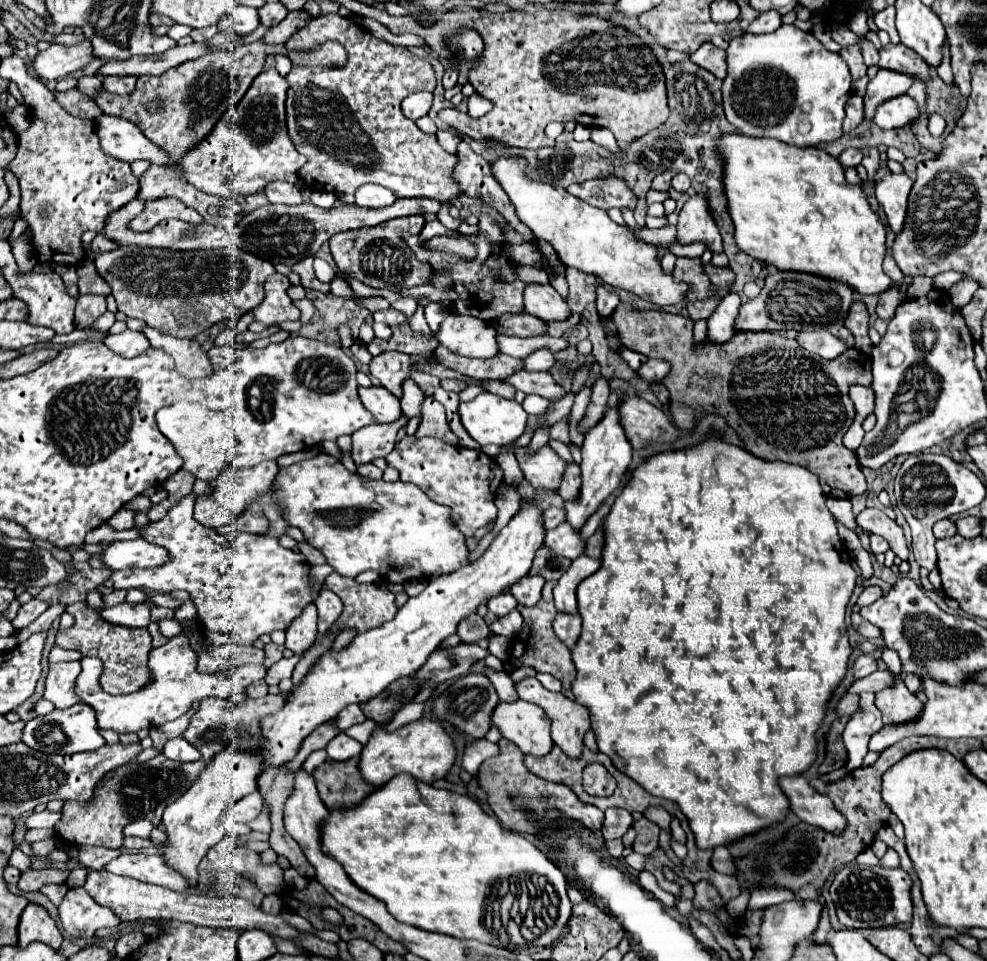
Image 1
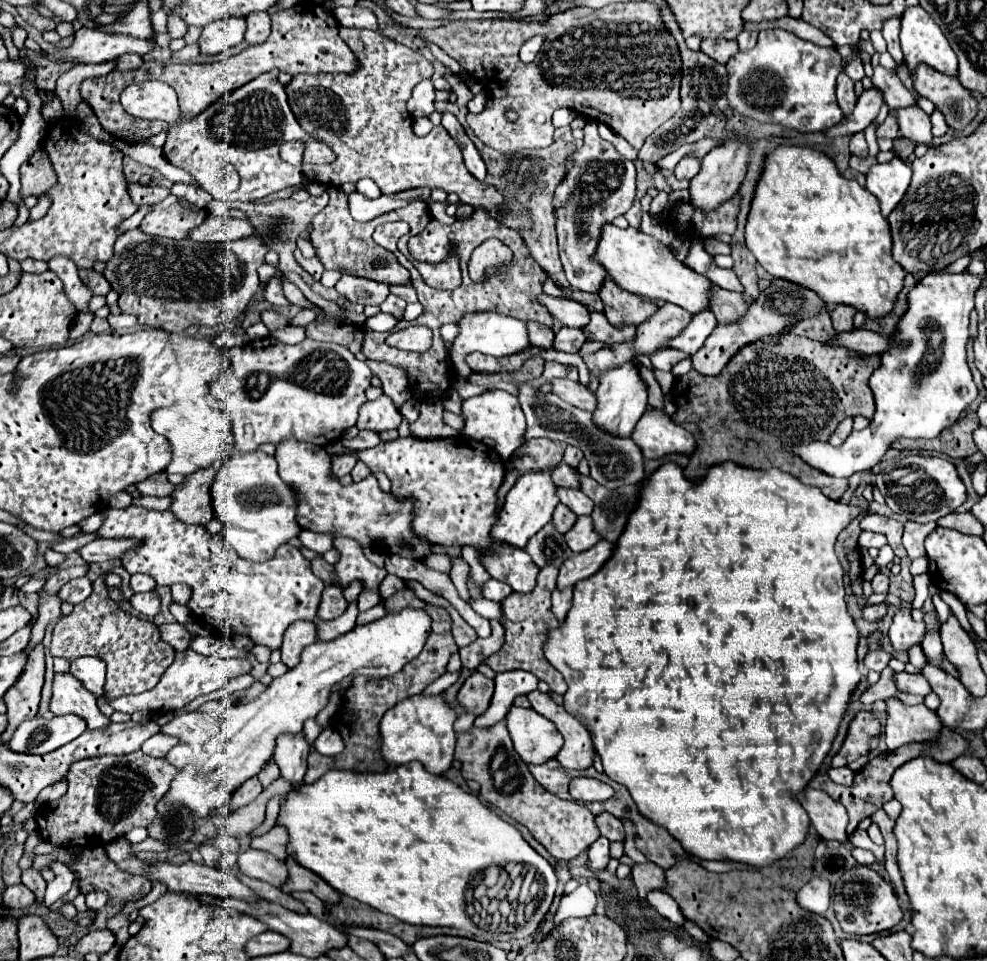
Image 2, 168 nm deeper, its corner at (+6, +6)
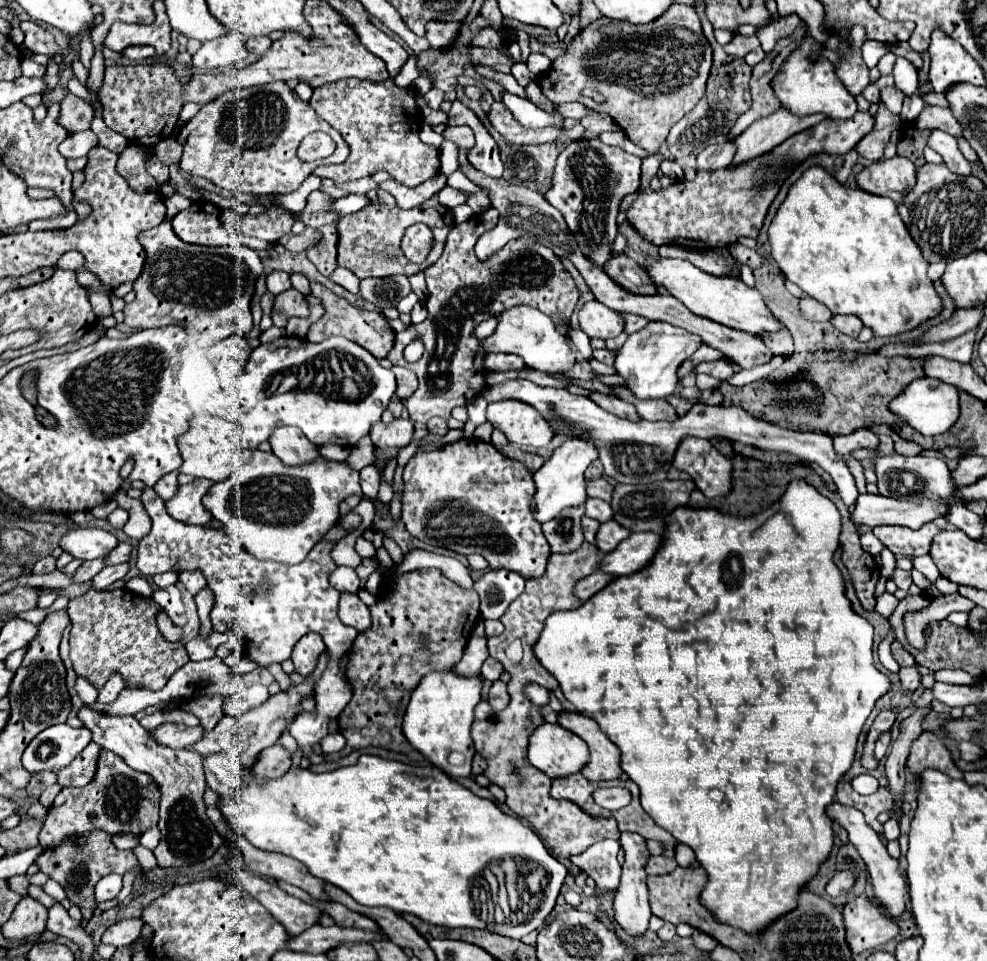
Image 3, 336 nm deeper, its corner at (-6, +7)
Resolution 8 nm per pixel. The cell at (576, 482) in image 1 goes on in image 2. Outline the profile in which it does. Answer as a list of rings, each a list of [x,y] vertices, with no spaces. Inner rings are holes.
[[[557,489],[557,495],[561,503],[565,503],[575,515],[591,515],[593,503],[583,491],[569,491],[569,489]]]

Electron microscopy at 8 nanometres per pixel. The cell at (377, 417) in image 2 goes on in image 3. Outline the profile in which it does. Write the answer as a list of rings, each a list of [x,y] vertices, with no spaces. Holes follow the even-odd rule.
[[[393,418],[391,424],[385,424],[385,422],[377,422],[371,432],[369,432],[373,444],[377,448],[381,448],[381,454],[383,454],[383,460],[387,462],[389,456],[395,452],[395,448],[401,448],[401,446],[407,446],[413,438],[413,422],[407,420],[407,418]]]

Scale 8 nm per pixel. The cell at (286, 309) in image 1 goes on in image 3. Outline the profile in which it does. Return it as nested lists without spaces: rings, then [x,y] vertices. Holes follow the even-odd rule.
[[[271,272],[267,276],[267,290],[271,294],[277,296],[277,294],[289,290],[289,288],[291,288],[291,276],[287,272]]]

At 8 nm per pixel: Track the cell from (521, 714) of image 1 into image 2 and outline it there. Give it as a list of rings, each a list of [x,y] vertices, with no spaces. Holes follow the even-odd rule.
[[[511,707],[505,721],[515,751],[527,765],[547,763],[563,747],[563,737],[559,735],[557,727],[533,709]]]

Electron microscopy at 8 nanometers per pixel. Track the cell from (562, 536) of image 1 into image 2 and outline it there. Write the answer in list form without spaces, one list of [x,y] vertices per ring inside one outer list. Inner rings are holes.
[[[587,515],[577,519],[573,529],[569,533],[565,533],[565,539],[567,539],[567,545],[571,547],[571,551],[575,551],[575,553],[583,553],[601,541],[599,533],[593,529],[593,519]]]

